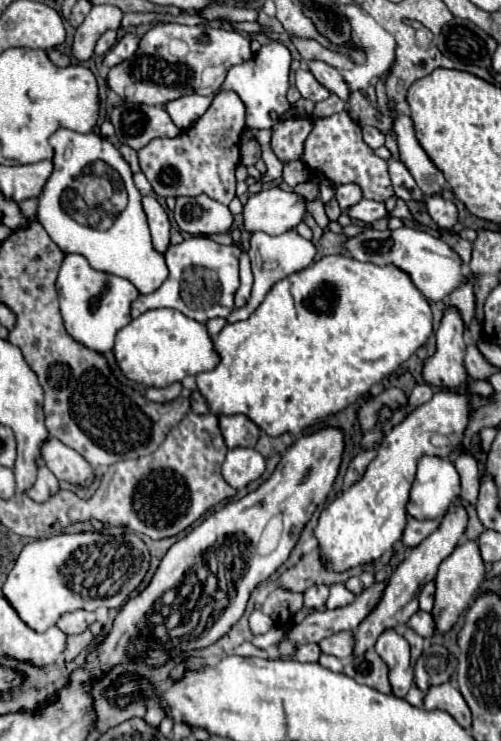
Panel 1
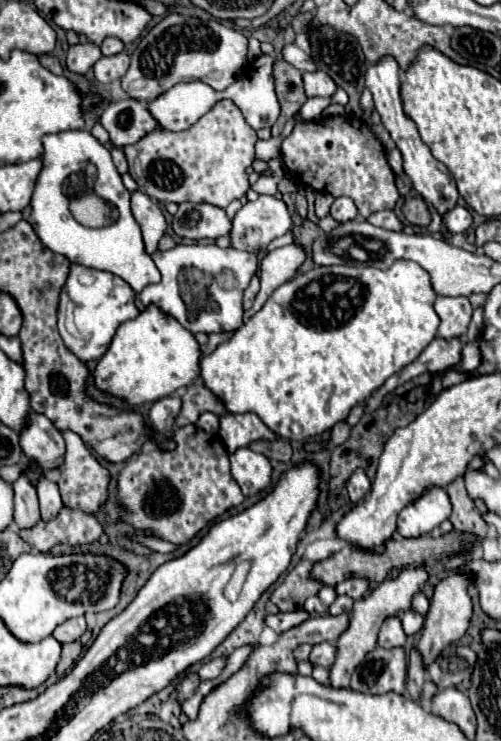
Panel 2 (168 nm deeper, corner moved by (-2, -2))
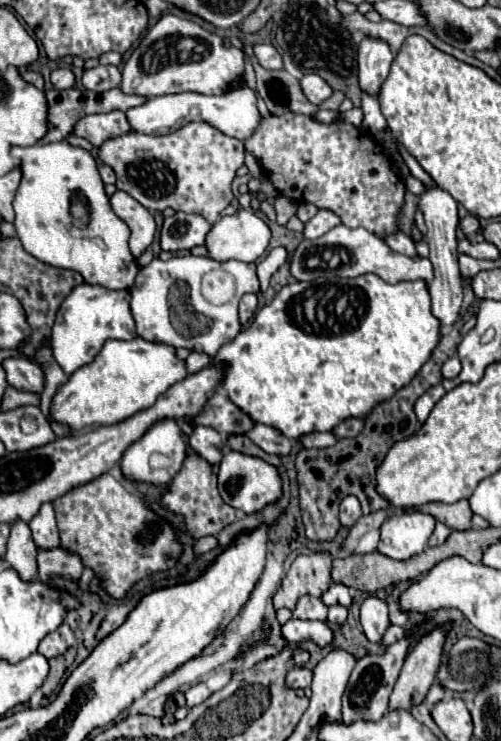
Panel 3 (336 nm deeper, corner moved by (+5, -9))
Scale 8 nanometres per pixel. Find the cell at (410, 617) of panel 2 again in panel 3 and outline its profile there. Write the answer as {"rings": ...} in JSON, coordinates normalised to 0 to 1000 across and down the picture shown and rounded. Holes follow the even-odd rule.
{"rings":[[[780,843],[772,852],[768,852],[768,860],[764,860],[764,870],[784,870],[788,865],[796,865],[800,860],[808,857],[808,849],[796,846],[796,843]]]}

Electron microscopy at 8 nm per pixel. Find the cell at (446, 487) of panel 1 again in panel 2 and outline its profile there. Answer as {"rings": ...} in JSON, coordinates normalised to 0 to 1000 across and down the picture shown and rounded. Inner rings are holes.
{"rings":[[[866,656],[838,667],[794,694],[794,718],[806,726],[830,726],[854,721],[878,710],[902,694],[902,680],[882,656]]]}

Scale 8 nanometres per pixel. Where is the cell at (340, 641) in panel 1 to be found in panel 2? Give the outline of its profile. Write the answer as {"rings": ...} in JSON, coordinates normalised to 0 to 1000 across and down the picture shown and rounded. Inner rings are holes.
{"rings":[[[659,866],[631,869],[631,872],[623,874],[623,880],[619,880],[619,893],[623,893],[623,896],[643,896],[643,899],[651,899],[651,901],[663,899],[667,888],[671,888],[671,872],[659,869]]]}

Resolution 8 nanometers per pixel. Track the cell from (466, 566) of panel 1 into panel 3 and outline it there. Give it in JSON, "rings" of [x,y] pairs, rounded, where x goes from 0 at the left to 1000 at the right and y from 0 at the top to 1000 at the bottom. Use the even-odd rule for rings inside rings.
{"rings":[[[896,843],[876,846],[864,854],[840,860],[828,868],[828,873],[816,879],[808,897],[800,903],[800,911],[780,935],[776,960],[784,957],[816,960],[824,951],[836,951],[848,943],[856,927],[868,922],[868,914],[872,914],[892,849]]]}

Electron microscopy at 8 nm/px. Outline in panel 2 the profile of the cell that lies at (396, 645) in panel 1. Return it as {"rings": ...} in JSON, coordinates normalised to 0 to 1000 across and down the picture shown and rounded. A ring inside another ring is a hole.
{"rings":[[[790,831],[774,834],[758,848],[754,872],[762,872],[762,874],[794,874],[794,872],[806,872],[806,869],[810,869],[810,856],[802,850],[798,837]]]}

